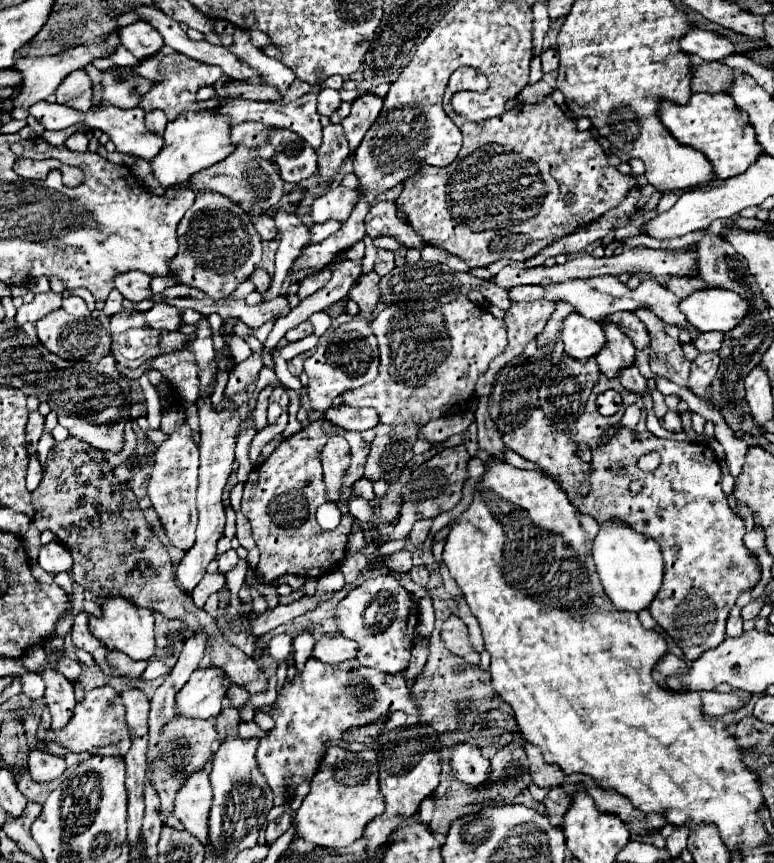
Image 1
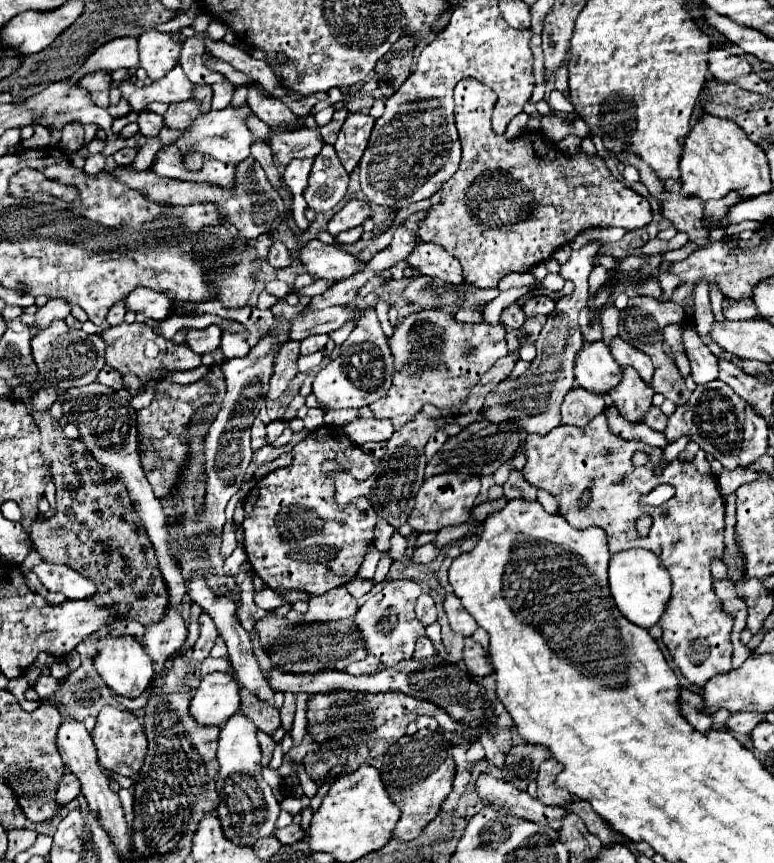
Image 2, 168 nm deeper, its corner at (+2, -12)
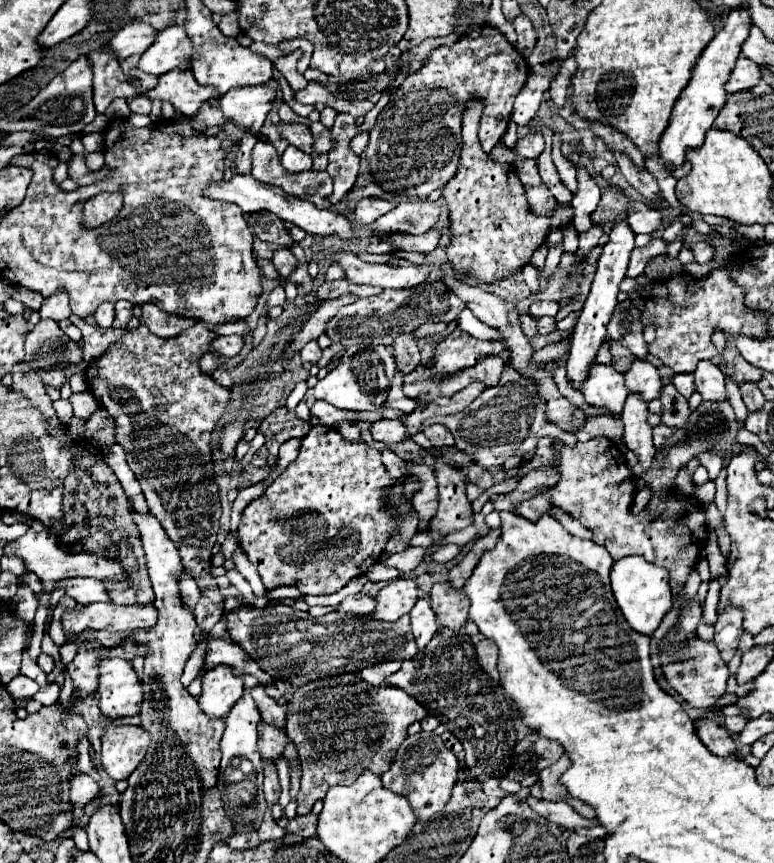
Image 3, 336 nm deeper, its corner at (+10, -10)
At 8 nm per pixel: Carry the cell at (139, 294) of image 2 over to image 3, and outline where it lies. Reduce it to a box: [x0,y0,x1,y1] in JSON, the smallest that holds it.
[140,302,198,338]

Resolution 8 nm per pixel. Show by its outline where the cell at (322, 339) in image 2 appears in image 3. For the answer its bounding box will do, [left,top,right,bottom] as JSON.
[300,340,322,362]

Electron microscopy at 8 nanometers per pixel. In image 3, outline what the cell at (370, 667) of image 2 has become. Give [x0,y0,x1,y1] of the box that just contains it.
[356,662,400,684]

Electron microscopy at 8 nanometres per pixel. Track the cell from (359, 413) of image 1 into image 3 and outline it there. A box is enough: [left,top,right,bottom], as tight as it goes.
[370,420,404,444]

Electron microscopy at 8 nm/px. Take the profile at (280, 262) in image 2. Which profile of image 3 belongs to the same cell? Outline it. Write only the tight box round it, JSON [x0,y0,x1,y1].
[272,248,296,278]

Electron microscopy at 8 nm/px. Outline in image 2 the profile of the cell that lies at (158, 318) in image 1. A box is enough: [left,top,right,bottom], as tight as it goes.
[186,326,222,354]

